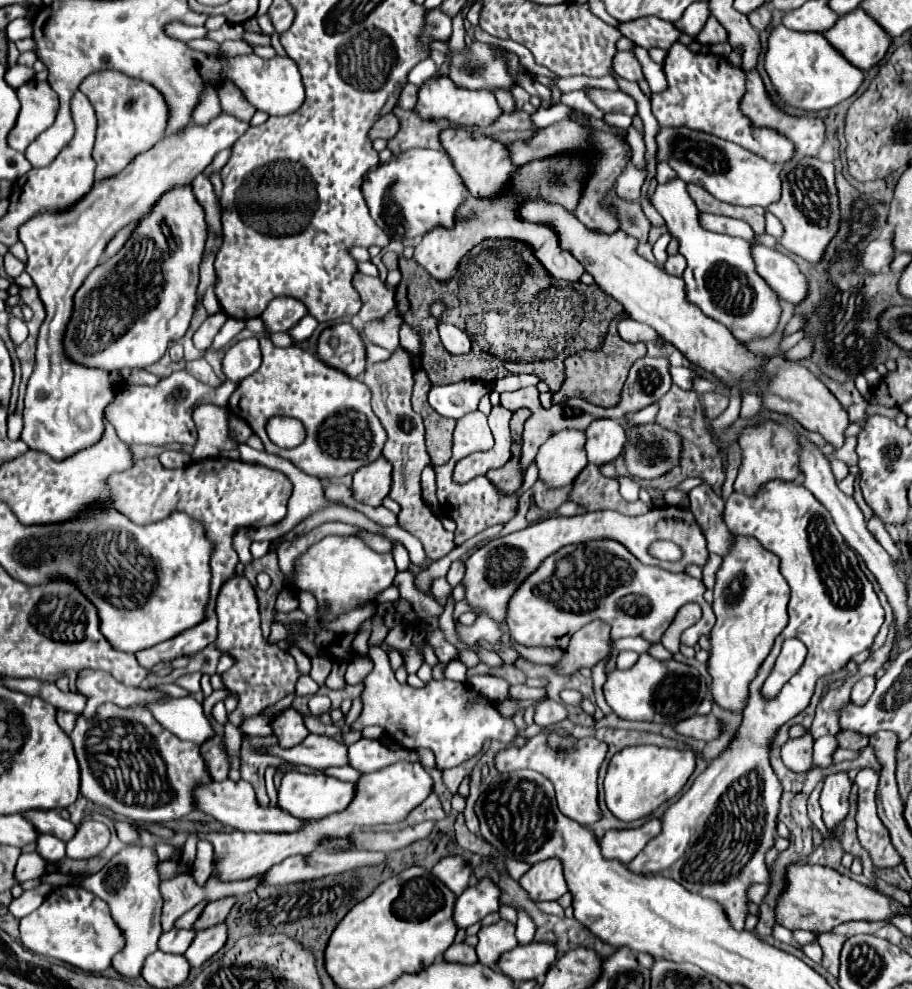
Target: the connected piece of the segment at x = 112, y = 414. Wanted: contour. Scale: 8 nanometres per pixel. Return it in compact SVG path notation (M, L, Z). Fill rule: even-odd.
M176 370L168 378L162 378L156 386L134 386L126 384L126 390L106 408L106 416L116 428L116 434L126 444L152 444L152 446L166 446L166 444L196 444L196 426L192 420L192 412L200 404L216 404L226 406L228 398L236 390L236 384L226 380L222 386L212 388L202 384L186 370Z

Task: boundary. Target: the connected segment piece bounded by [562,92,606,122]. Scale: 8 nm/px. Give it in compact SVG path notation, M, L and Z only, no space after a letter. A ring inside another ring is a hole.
M568 92L568 94L562 94L562 102L568 104L570 108L582 110L584 114L590 114L590 116L606 122L606 120L604 120L604 112L596 108L596 104L590 100L588 92Z

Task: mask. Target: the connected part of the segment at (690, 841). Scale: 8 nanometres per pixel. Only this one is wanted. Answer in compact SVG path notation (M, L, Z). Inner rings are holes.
M774 480L764 484L762 492L754 498L734 492L726 500L724 518L730 534L756 538L766 550L780 558L782 576L792 590L788 604L790 622L750 684L750 698L742 712L742 724L736 736L692 782L680 800L668 806L662 818L660 836L650 840L628 868L636 874L658 876L668 870L668 876L686 890L720 902L732 928L744 930L748 916L746 892L750 884L770 884L764 858L774 846L782 796L782 784L768 758L770 744L778 730L810 704L818 678L838 672L852 656L870 650L884 622L884 610L872 584L858 566L856 552L844 542L830 512L802 484ZM786 638L798 638L804 642L808 656L802 668L774 698L764 698L760 688Z

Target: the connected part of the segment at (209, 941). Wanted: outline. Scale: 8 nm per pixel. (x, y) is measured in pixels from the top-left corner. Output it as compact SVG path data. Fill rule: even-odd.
M226 922L198 930L194 942L190 944L190 948L186 950L184 956L188 958L192 968L200 968L206 960L210 960L226 944L226 940L228 940Z

